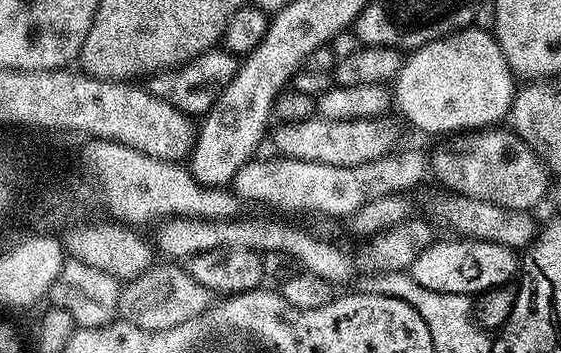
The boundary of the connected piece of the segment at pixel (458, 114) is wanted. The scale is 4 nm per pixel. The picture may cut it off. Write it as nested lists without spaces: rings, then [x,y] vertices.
[[[465,28],[457,30],[455,34],[447,34],[444,38],[439,38],[433,42],[428,42],[424,46],[418,46],[411,51],[401,61],[400,70],[394,79],[394,106],[400,109],[399,117],[405,123],[409,122],[412,126],[417,126],[424,134],[444,134],[443,136],[452,136],[457,132],[476,132],[481,128],[492,128],[509,117],[512,109],[512,97],[516,95],[518,89],[517,79],[514,77],[511,68],[506,64],[506,56],[502,56],[502,48],[496,43],[495,37],[487,29]]]

